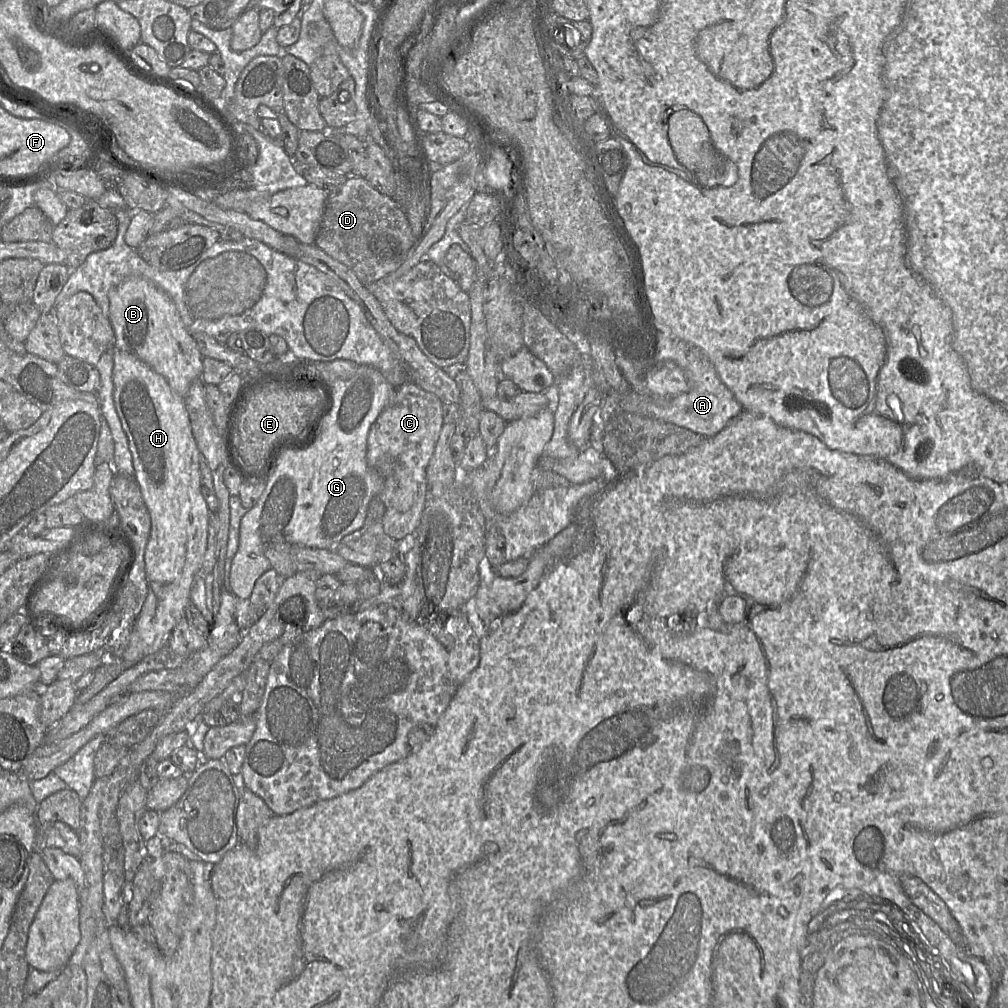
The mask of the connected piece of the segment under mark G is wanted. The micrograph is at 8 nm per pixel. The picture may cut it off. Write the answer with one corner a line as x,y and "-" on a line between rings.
369,365
361,366
350,379
333,383
332,410
324,419
314,444
304,450
285,450
279,456
276,469
262,496
241,520
239,546
230,570
230,585
236,596
249,599
257,579
272,568
265,556
270,545
290,543
330,549
340,543
344,536
364,525
368,506
384,485
382,476
367,462
367,438
373,423
391,402
394,391
395,387
385,379
381,371

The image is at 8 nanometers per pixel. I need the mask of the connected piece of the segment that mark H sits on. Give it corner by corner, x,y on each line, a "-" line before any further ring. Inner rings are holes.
114,348
113,358
114,358
114,367
113,367
114,404
119,419
121,421
122,428
128,439
129,450
132,454
132,461
135,470
135,480
140,487
142,497
144,499
145,505
148,509
151,518
151,531
145,549
145,570
146,570
146,579
148,585
147,598
144,602
144,605
140,611
139,616
137,617
133,625
133,628
129,636
127,647
123,650
120,656
114,656
114,659
108,659
107,661
122,661
122,663
124,664
135,665
146,656
159,651
163,646
167,645
170,632
180,621
180,619
184,617
185,607
189,602
191,602
190,591
191,591
194,577
201,569
204,560
204,555
207,549
210,510
201,493
202,484
201,484
201,476
200,476
200,451
198,449
196,440
192,433
190,418
188,415
184,398
180,397
171,389
168,382
162,375
155,372
152,368
150,368
147,364
145,364
143,361
141,361
134,355

